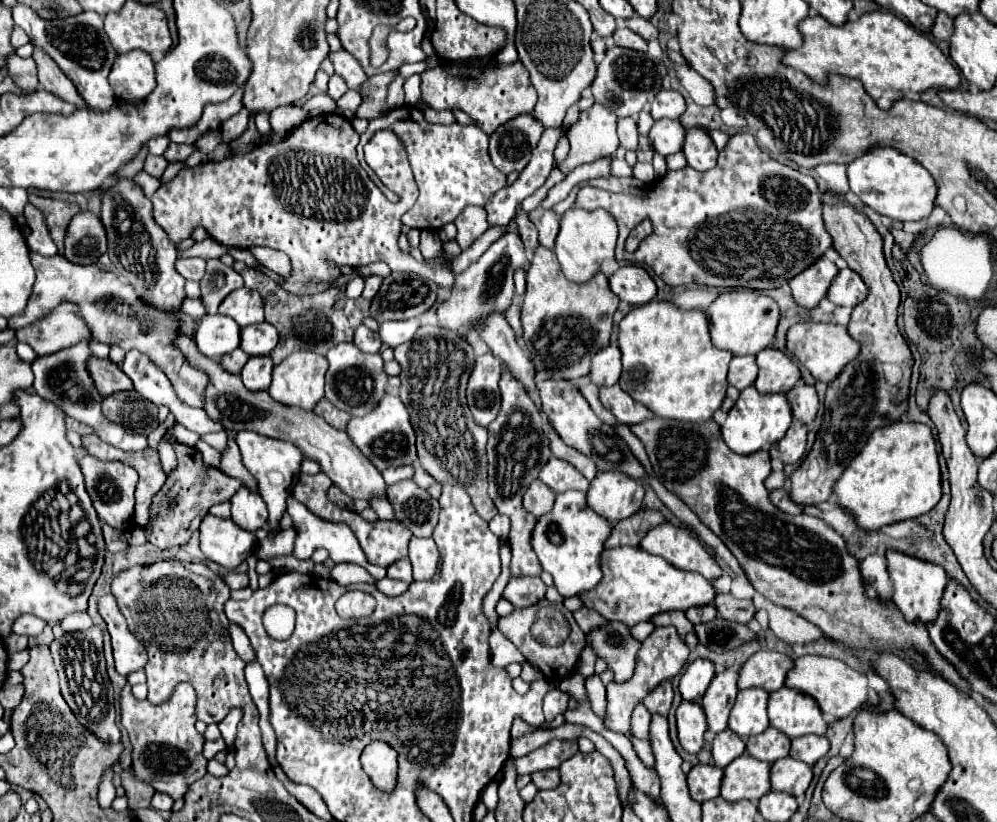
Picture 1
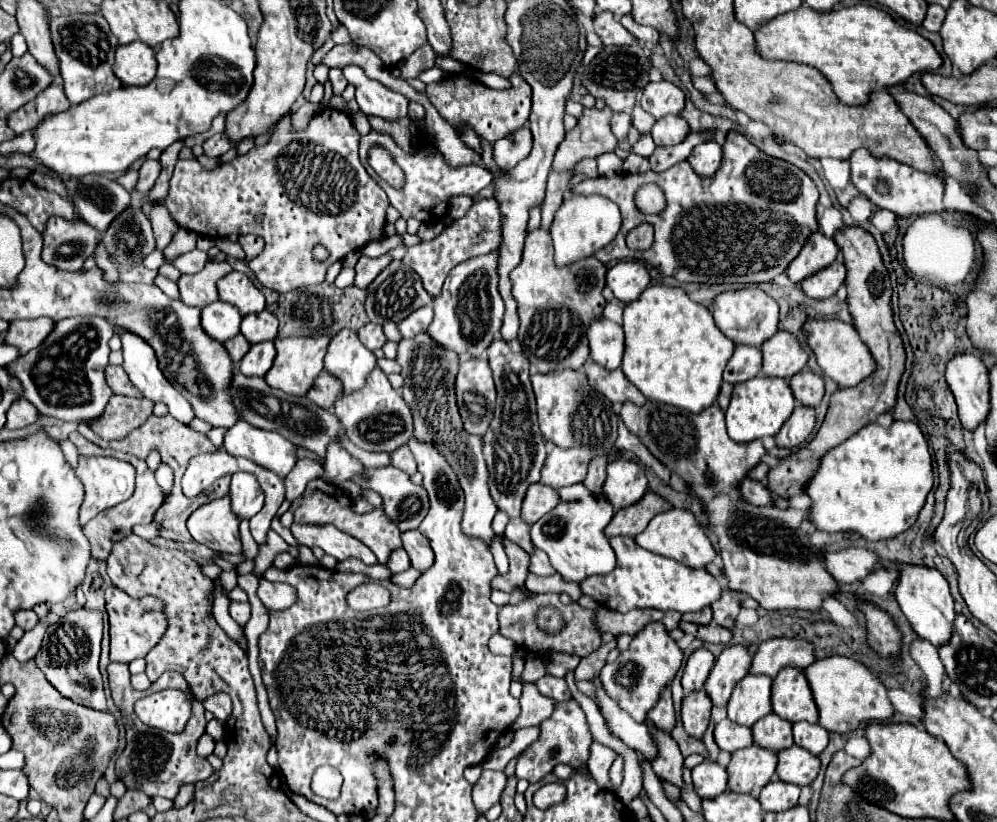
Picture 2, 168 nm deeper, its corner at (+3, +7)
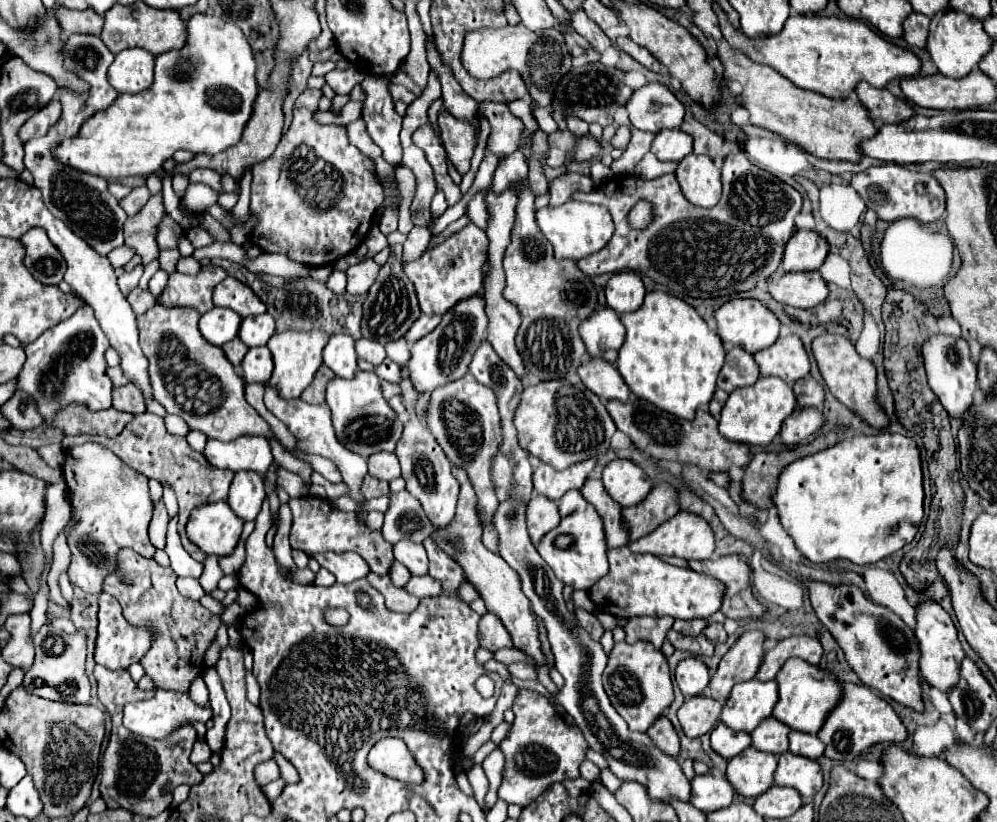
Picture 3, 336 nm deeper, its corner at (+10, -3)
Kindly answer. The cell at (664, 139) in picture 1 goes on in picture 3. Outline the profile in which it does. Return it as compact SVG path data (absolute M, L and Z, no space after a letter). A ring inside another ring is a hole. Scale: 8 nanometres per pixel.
M678 128L662 130L652 142L652 152L662 162L680 162L692 152L692 138Z

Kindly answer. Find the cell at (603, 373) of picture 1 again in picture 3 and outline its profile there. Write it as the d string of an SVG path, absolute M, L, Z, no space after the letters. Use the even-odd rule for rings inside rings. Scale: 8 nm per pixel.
M600 306L590 314L580 324L580 336L586 344L586 350L592 358L602 358L602 360L612 360L616 358L614 354L606 354L608 348L622 346L624 342L624 324L620 322L618 314L610 310L610 306Z

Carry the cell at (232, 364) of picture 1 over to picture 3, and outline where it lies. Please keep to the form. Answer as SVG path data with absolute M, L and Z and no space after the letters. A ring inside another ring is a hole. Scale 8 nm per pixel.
M234 338L234 340L226 342L226 346L222 346L222 350L226 352L226 358L228 358L236 368L240 368L240 362L242 362L244 354L248 352L248 346L246 346L240 338Z

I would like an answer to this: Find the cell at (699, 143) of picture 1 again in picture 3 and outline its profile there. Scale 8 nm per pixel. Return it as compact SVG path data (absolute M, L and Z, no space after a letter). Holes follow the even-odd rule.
M688 154L676 168L676 178L682 188L682 194L690 204L700 208L710 208L718 204L722 194L720 170L708 156Z

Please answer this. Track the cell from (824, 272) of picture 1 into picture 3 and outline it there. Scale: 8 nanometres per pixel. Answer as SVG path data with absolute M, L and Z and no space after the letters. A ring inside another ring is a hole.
M796 230L786 242L782 270L800 272L800 270L818 270L828 256L828 242L814 230Z

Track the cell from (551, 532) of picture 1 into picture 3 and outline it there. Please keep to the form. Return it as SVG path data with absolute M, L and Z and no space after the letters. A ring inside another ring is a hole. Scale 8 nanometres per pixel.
M570 490L560 500L562 522L558 528L550 530L542 542L538 544L540 556L548 562L554 574L568 586L576 590L590 590L602 576L608 574L608 558L606 558L606 540L604 540L604 526L602 518L590 506L580 490Z

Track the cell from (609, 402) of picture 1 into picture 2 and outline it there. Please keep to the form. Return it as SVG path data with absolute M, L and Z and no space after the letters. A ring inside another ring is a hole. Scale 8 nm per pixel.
M587 362L585 372L591 388L601 392L609 402L619 402L619 404L633 402L637 406L645 404L645 396L623 376L621 368L605 370L593 362Z

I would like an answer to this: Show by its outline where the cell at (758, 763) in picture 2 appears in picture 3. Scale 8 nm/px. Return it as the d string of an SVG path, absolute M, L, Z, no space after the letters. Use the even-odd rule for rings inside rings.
M748 746L728 762L726 778L734 786L734 790L742 796L760 796L774 782L776 770L776 754L768 754Z

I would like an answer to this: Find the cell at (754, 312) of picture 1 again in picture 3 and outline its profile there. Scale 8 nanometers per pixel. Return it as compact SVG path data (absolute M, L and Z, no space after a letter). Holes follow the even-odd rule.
M736 298L726 304L722 304L716 312L716 322L718 322L718 336L722 342L732 342L734 346L740 346L748 350L750 354L756 354L758 350L764 350L772 346L778 340L780 332L780 320L772 310L768 310L762 302L758 300L748 300L748 298Z

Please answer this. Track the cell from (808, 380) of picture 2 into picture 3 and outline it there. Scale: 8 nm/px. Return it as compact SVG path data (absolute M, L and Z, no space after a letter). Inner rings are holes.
M800 378L794 384L794 394L798 400L798 406L812 406L812 408L822 408L824 404L824 388L812 378Z

